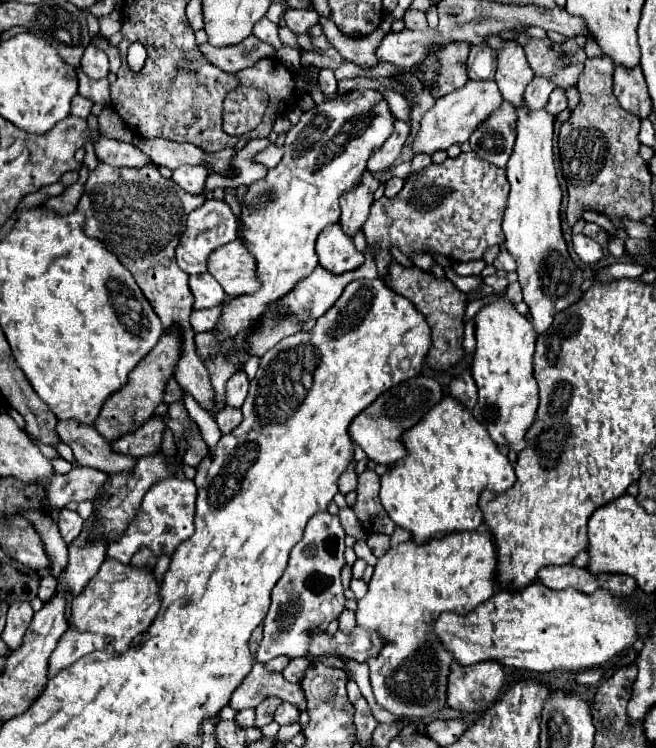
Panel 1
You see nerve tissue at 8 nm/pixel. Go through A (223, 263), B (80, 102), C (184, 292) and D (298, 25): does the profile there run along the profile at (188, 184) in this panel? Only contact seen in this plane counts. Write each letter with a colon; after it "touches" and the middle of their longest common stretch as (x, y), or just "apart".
A: apart
B: apart
C: touches (185, 190)
D: apart

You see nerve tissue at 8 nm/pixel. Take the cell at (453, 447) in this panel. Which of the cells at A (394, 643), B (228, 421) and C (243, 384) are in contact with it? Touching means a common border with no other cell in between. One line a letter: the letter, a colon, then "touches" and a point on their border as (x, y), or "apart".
A: touches (463, 531)
B: apart
C: apart

